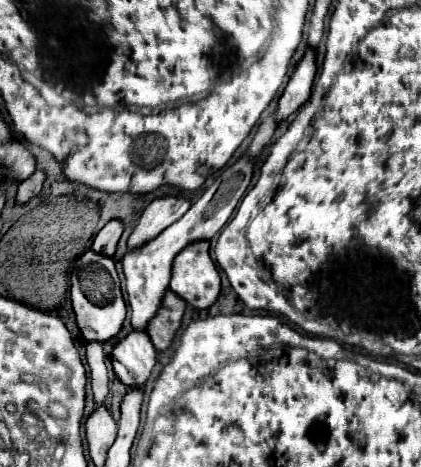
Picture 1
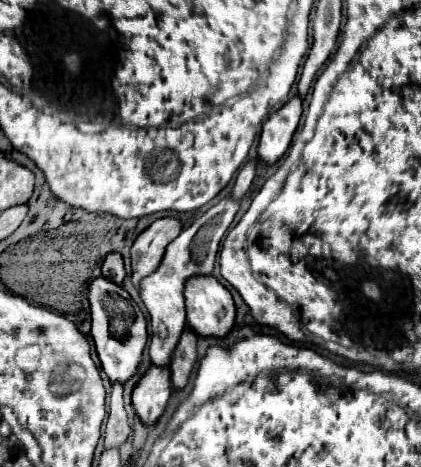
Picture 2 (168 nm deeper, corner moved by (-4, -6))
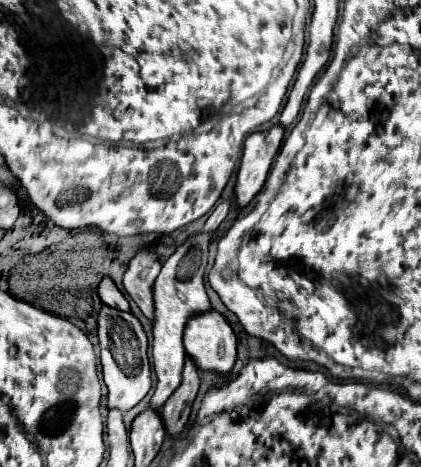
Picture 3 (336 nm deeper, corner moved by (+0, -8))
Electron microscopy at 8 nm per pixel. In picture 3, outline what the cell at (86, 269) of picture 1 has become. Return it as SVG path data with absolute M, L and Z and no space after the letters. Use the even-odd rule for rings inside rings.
M102 306L98 314L98 338L102 348L102 372L104 384L108 388L108 408L128 412L134 408L150 390L150 364L148 364L148 340L142 330L142 324L134 314L120 312L116 308Z

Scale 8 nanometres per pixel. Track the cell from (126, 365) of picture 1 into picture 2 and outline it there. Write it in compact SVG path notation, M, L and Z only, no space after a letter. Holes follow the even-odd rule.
M150 364L132 390L132 404L144 424L152 426L160 418L170 392L170 370Z

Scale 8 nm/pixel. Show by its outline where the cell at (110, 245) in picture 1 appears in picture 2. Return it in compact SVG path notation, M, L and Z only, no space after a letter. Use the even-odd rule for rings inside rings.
M110 252L110 254L104 258L102 274L104 274L106 278L112 278L116 284L122 284L126 272L124 272L124 260L122 260L122 254L120 254L120 252Z

